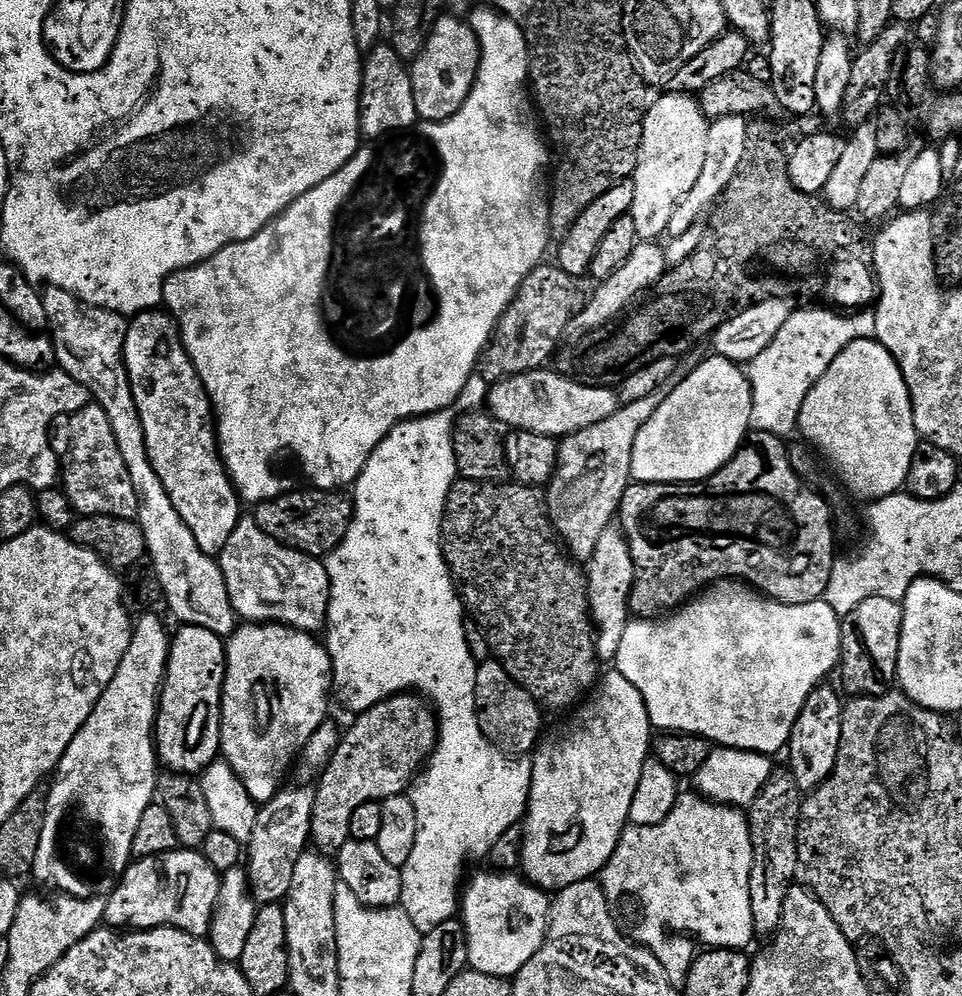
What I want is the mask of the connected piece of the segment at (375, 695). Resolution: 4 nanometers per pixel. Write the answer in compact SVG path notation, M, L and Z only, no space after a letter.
M451 409L435 412L431 416L416 417L396 424L394 430L386 436L372 451L362 474L353 485L352 501L353 513L350 528L342 543L329 552L324 563L327 568L331 586L329 597L328 618L325 624L324 640L328 654L332 660L332 683L335 699L338 698L342 707L352 711L352 714L363 714L372 709L383 700L389 700L391 696L416 693L427 698L436 714L438 731L436 733L436 748L428 758L426 767L419 773L418 779L411 785L410 799L414 806L414 814L418 814L418 838L414 842L414 850L410 854L410 862L401 868L403 894L401 907L414 922L414 926L422 936L436 930L443 922L455 919L459 913L462 887L464 884L464 870L468 860L483 861L488 851L506 834L506 830L517 827L523 821L528 811L528 799L530 798L530 786L532 785L532 762L528 758L513 758L507 756L502 750L498 750L489 740L484 737L478 722L478 710L476 709L476 670L477 660L472 657L471 648L467 645L466 638L466 609L460 599L460 593L456 590L456 581L452 578L452 572L445 561L443 549L443 527L446 502L449 500L450 490L456 483L459 473L455 452L453 450L454 416Z

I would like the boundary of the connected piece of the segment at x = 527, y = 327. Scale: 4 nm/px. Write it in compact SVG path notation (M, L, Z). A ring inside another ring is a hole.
M541 263L516 292L512 305L504 312L487 348L480 355L478 372L491 386L511 376L543 369L556 352L568 323L583 309L586 300L576 289L577 281L551 263Z

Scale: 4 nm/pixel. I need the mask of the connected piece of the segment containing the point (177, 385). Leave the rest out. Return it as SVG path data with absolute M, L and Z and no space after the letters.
M153 310L131 317L124 343L124 365L128 371L138 414L142 418L150 462L158 478L162 478L162 486L166 486L166 494L170 494L174 510L178 510L182 522L186 522L190 534L194 534L194 542L198 542L200 549L208 556L219 557L242 517L242 501L220 456L212 402L198 378L196 367L192 365L192 360L184 349L180 327L167 311Z

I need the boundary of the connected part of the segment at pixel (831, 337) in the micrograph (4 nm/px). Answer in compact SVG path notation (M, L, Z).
M819 307L808 308L805 312L793 311L786 326L778 330L774 342L770 342L770 346L747 365L748 380L752 384L752 428L756 432L781 438L795 433L800 423L802 402L806 402L806 394L814 390L814 382L830 370L830 362L834 362L846 346L875 337L875 311L856 310L851 314L841 314Z

